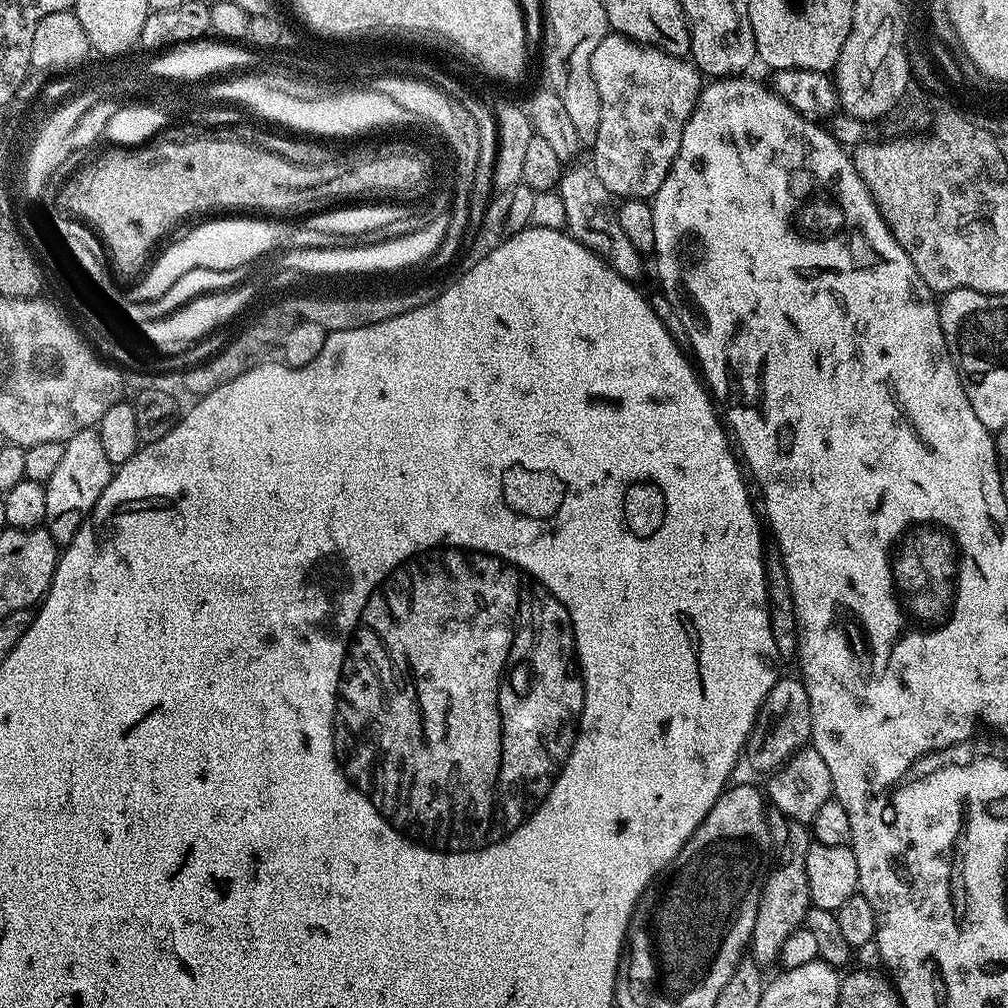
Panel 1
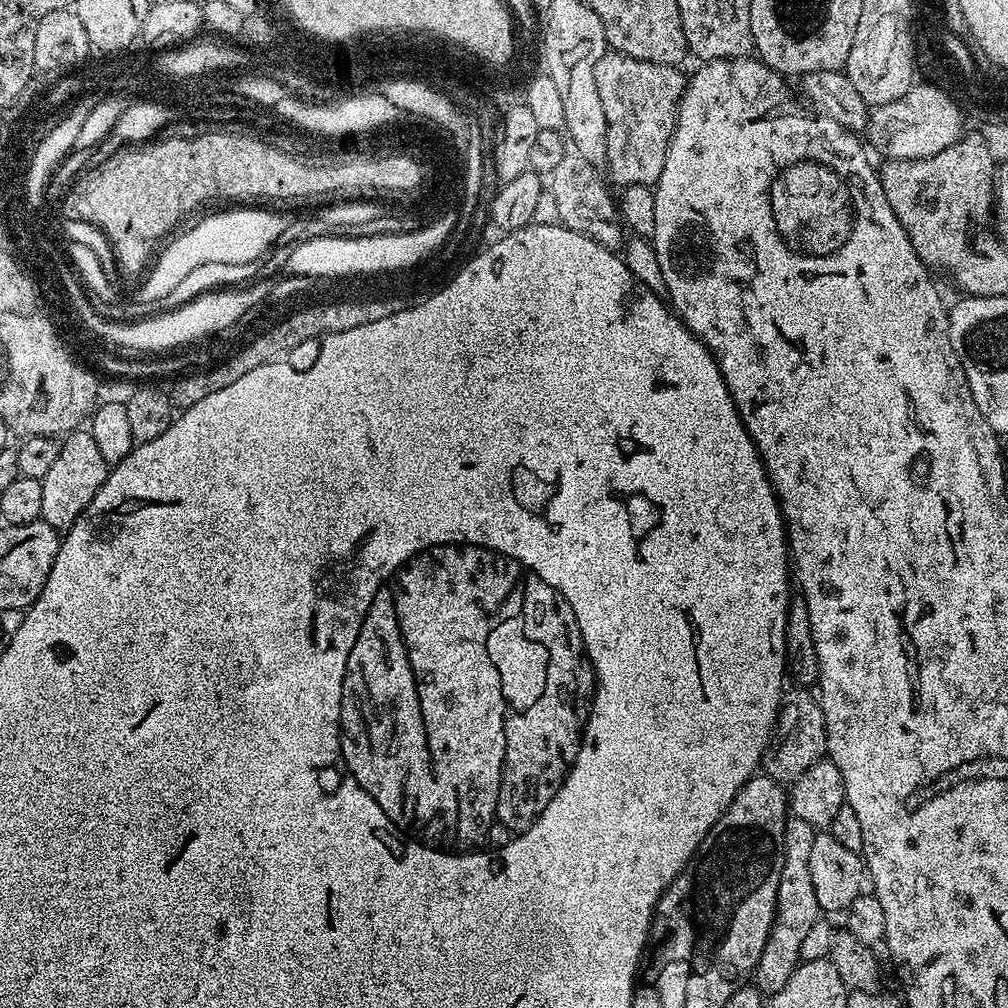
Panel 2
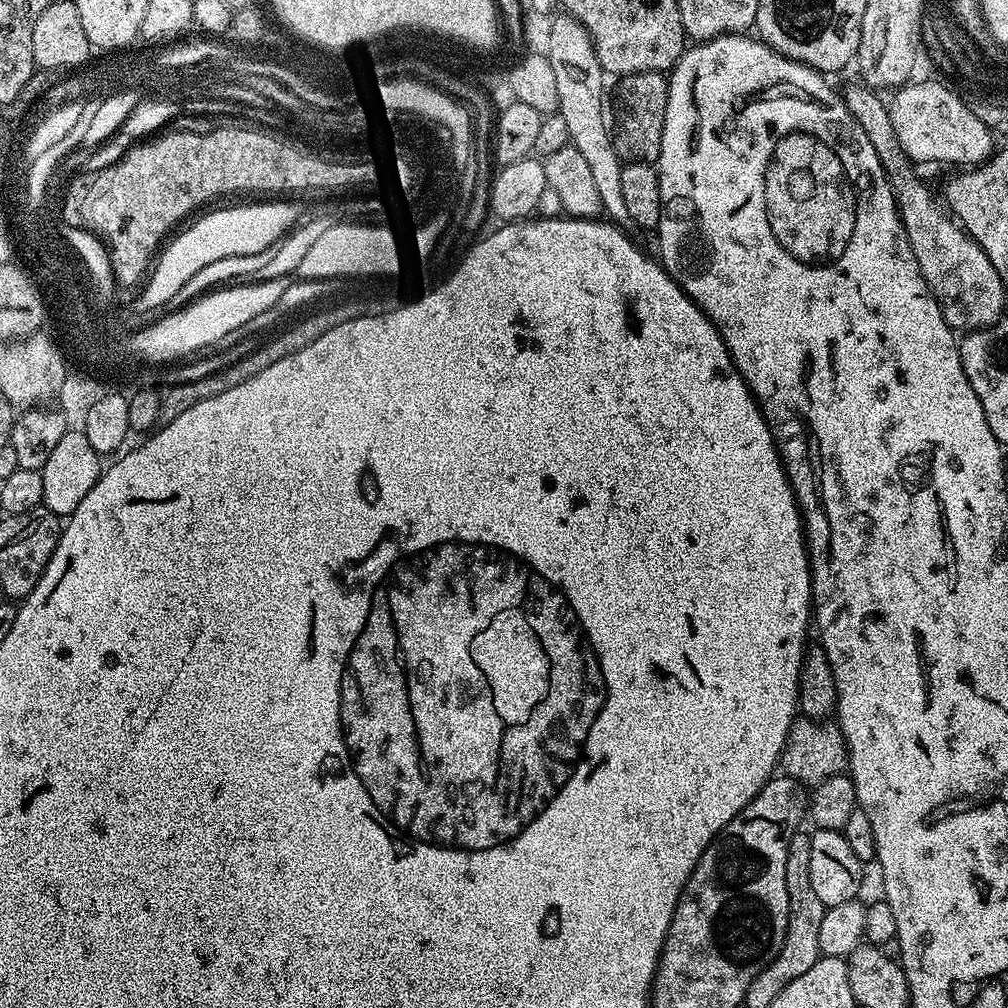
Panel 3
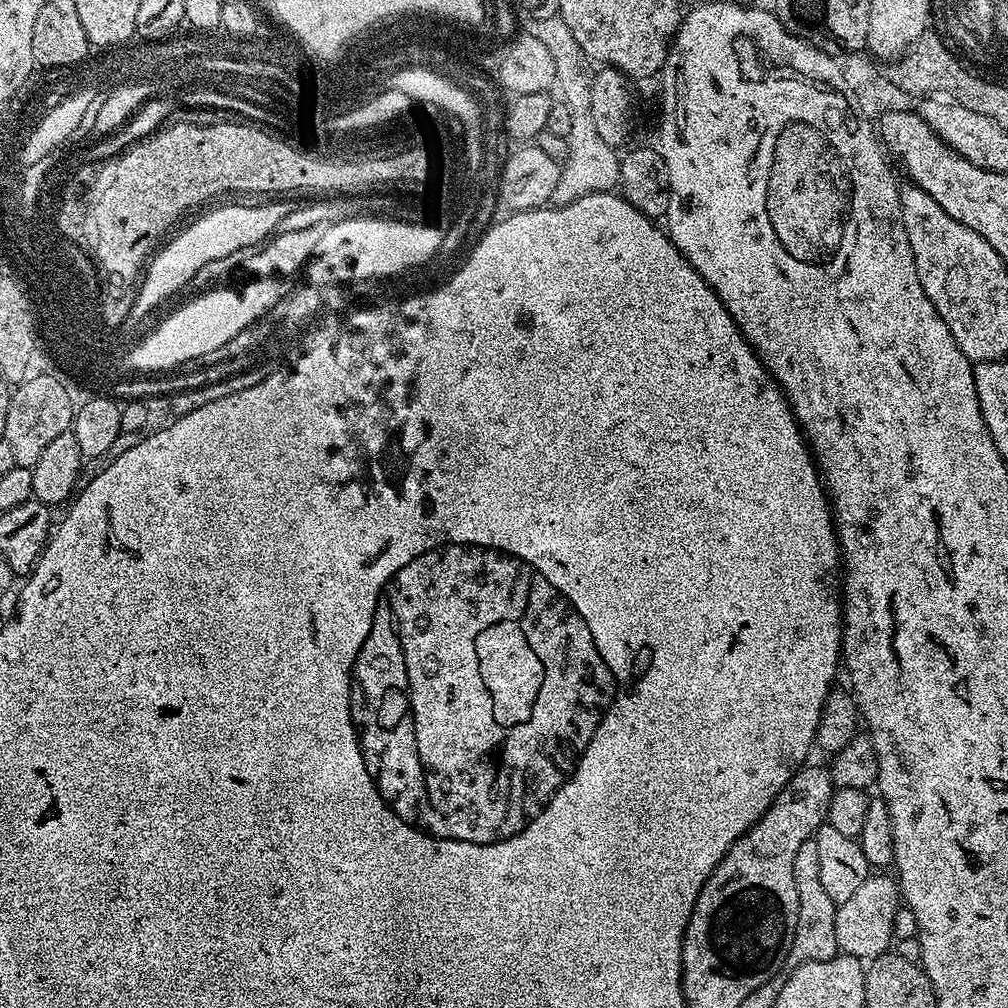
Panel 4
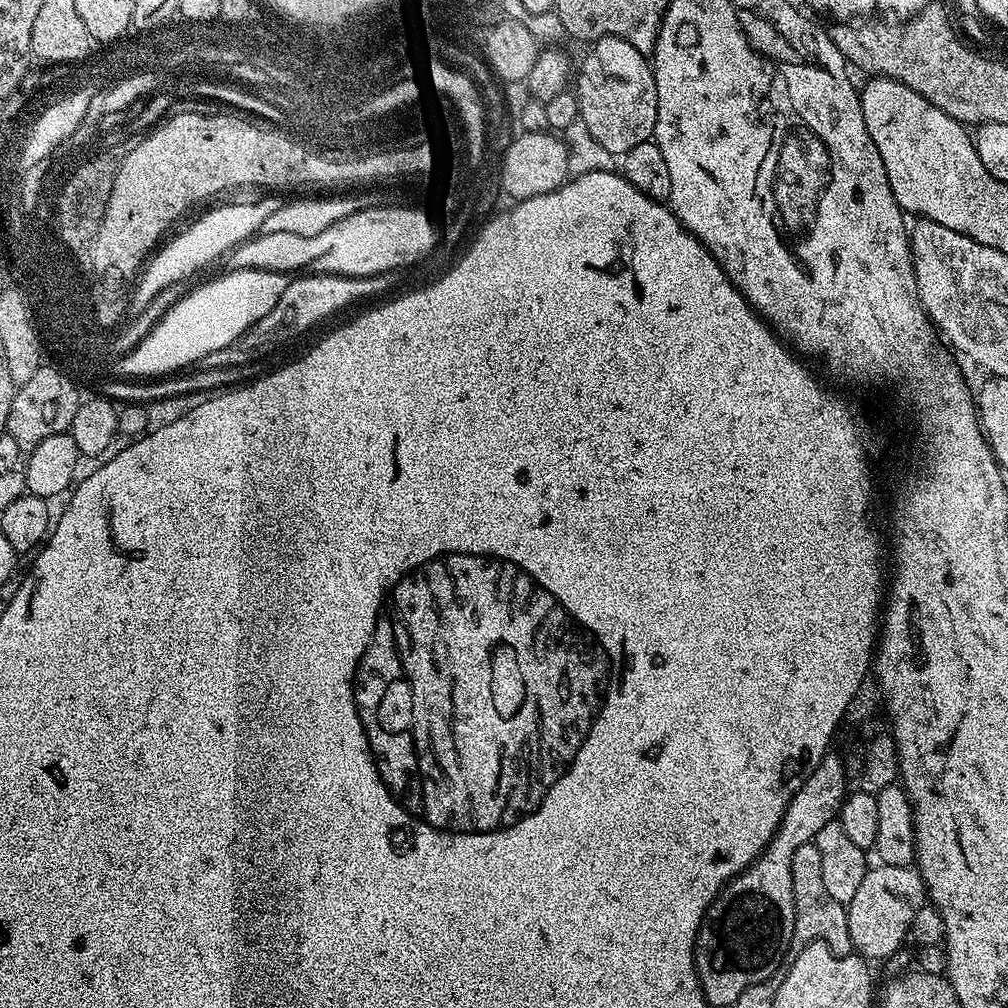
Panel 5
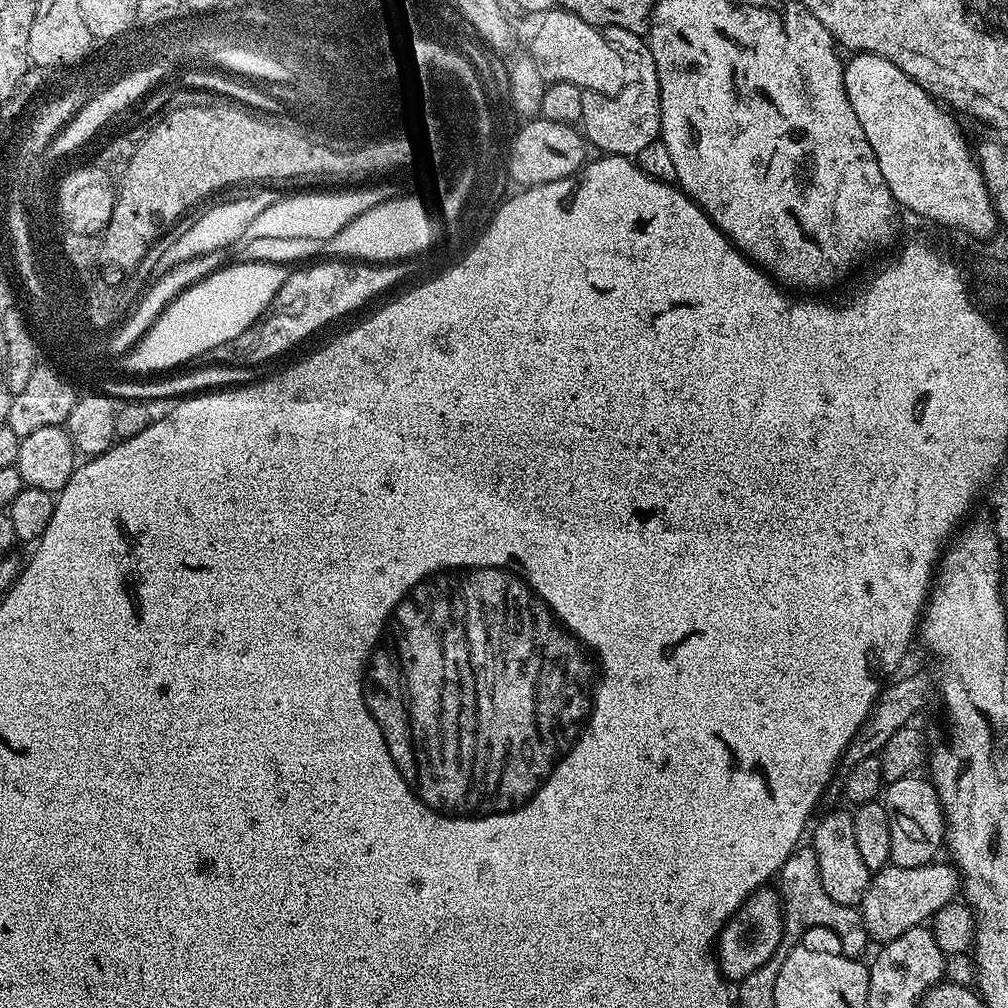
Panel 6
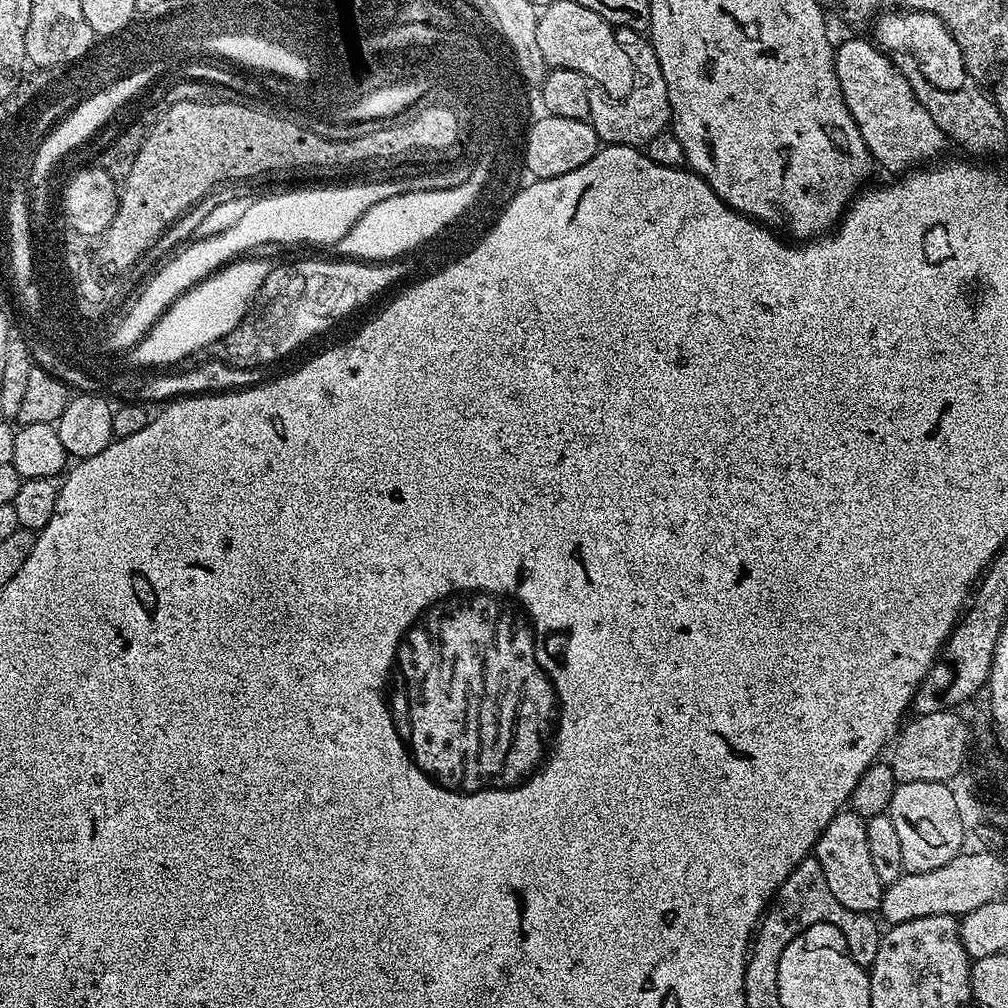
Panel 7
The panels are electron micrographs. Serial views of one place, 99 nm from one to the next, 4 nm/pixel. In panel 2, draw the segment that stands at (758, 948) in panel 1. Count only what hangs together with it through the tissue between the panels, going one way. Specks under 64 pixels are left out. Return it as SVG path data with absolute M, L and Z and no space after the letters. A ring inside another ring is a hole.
M789 815L784 822L784 861L782 878L778 878L776 913L754 973L754 983L765 997L773 996L786 986L790 974L794 974L796 965L801 963L800 951L806 933L822 919L818 898L814 898L814 881L810 878L810 849L816 834L817 829L812 828L810 822L802 822L797 816Z

